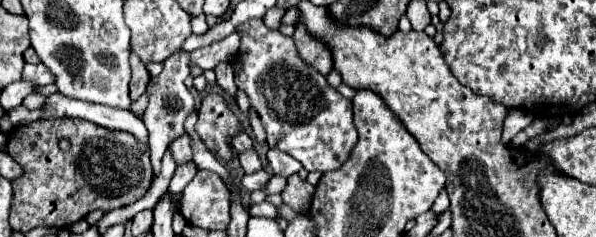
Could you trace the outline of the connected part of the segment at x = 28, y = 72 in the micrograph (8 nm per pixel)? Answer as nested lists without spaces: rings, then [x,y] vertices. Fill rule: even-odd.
[[[26,63],[24,65],[24,71],[22,71],[22,79],[30,81],[30,83],[36,83],[36,85],[48,85],[48,83],[54,83],[50,71],[46,65],[38,63],[38,65],[30,65]]]

